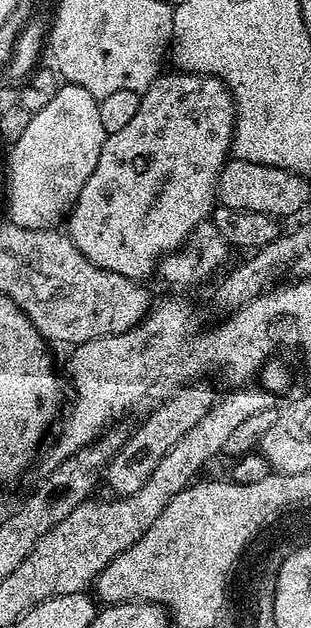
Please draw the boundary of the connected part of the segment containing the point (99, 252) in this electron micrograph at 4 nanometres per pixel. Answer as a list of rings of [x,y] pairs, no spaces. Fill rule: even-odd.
[[[183,72],[161,73],[159,78],[150,84],[148,89],[140,94],[138,113],[122,128],[122,132],[114,132],[105,137],[102,152],[98,156],[98,164],[94,164],[94,172],[86,184],[82,184],[82,192],[78,192],[78,200],[66,219],[66,233],[81,252],[84,253],[94,265],[103,270],[118,272],[127,278],[148,280],[157,269],[158,263],[165,254],[179,250],[192,237],[193,232],[201,222],[209,221],[210,215],[217,205],[216,185],[225,162],[229,161],[232,149],[232,133],[236,127],[236,101],[222,80],[212,78],[209,74],[186,74]]]

